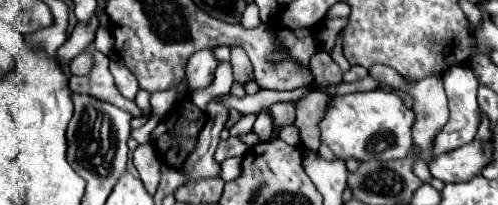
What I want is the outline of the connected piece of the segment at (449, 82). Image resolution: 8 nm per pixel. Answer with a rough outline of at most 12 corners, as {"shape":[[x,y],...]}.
{"shape":[[467,67],[443,75],[451,117],[433,155],[471,143],[481,111],[479,81]]}

